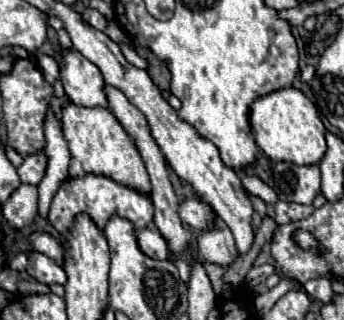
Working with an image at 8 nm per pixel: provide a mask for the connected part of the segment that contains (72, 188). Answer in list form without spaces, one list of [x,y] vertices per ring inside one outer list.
[[[85,175],[85,177],[77,177],[77,179],[65,179],[59,187],[59,191],[55,193],[53,201],[51,201],[51,209],[49,209],[49,223],[61,233],[61,235],[67,235],[69,229],[73,227],[75,223],[75,217],[77,215],[89,215],[93,219],[93,223],[103,231],[107,221],[111,217],[123,217],[127,221],[133,223],[133,227],[137,231],[145,229],[151,221],[153,221],[153,205],[151,205],[151,199],[133,191],[133,189],[127,189],[119,183],[115,183],[113,179],[109,177],[97,177],[97,175]]]

